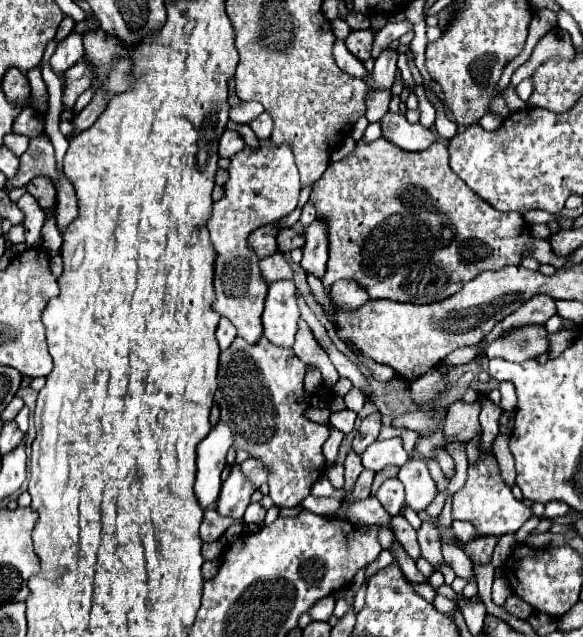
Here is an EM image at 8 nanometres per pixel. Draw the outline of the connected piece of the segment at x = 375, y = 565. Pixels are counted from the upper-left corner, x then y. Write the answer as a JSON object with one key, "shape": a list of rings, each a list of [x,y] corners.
{"shape":[[[383,550],[381,554],[379,554],[379,558],[375,560],[375,562],[371,562],[369,566],[367,566],[367,578],[373,574],[373,572],[377,572],[377,570],[381,570],[381,568],[385,568],[385,566],[389,566],[393,562],[393,558],[391,558],[391,554],[389,554],[389,550]]]}

